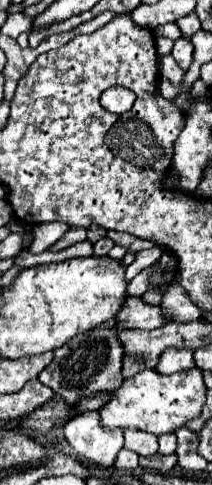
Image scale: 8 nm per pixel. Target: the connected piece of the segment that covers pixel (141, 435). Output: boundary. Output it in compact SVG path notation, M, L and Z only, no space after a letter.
M125 430L125 448L139 456L157 454L157 436L141 430Z

